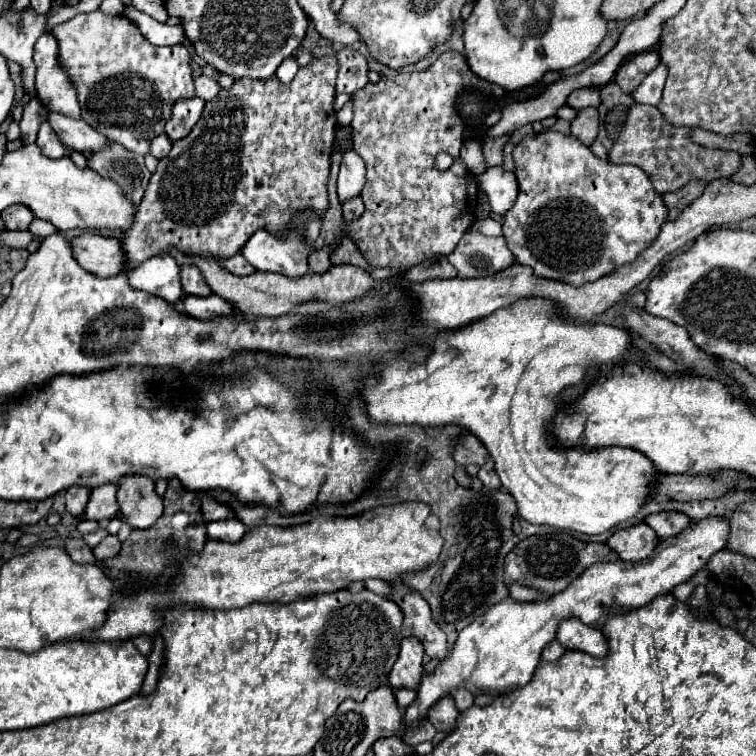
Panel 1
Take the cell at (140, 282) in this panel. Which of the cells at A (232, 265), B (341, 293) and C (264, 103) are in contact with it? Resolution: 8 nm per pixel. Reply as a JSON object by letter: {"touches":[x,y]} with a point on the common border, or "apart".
{"A":"apart","B":{"touches":[173,258]},"C":{"touches":[150,257]}}

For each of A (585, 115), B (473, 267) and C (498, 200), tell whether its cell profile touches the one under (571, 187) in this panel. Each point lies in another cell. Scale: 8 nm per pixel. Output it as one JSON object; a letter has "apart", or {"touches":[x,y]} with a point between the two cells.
{"A":{"touches":[579,139]},"B":{"touches":[508,247]},"C":{"touches":[516,195]}}

